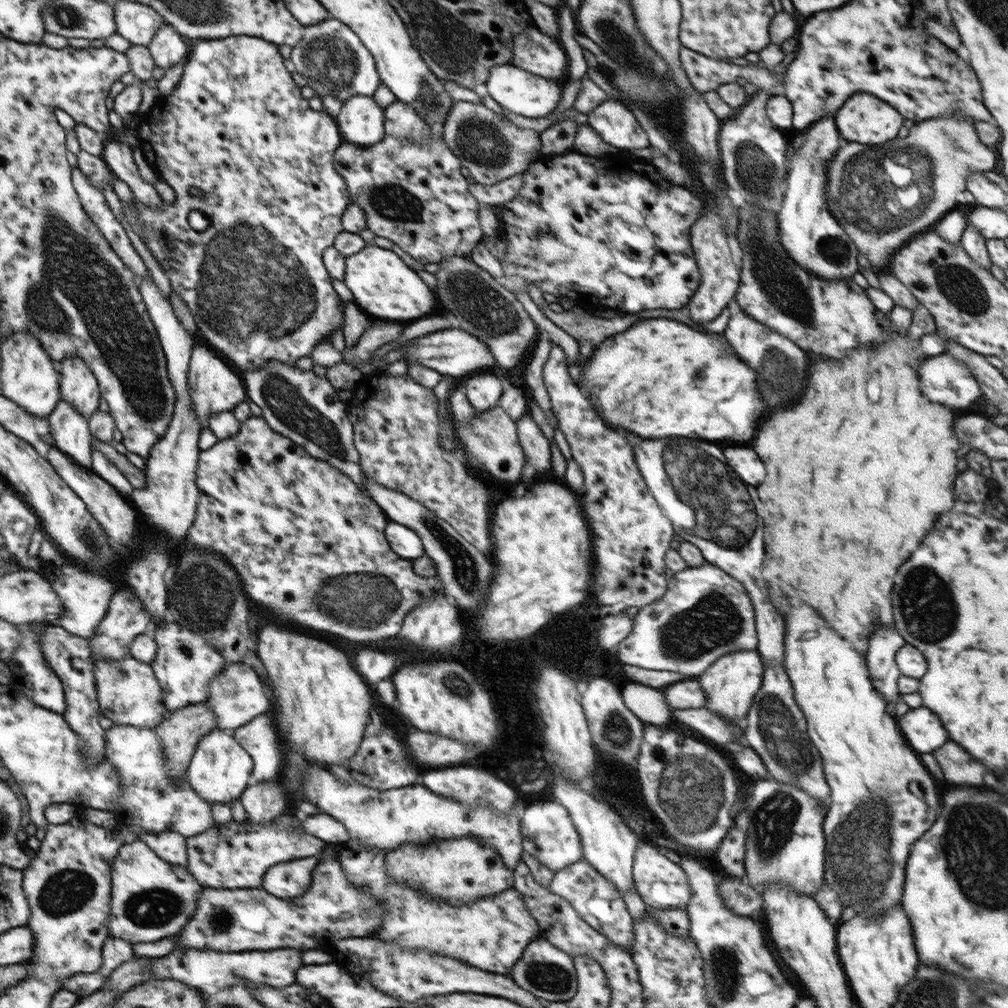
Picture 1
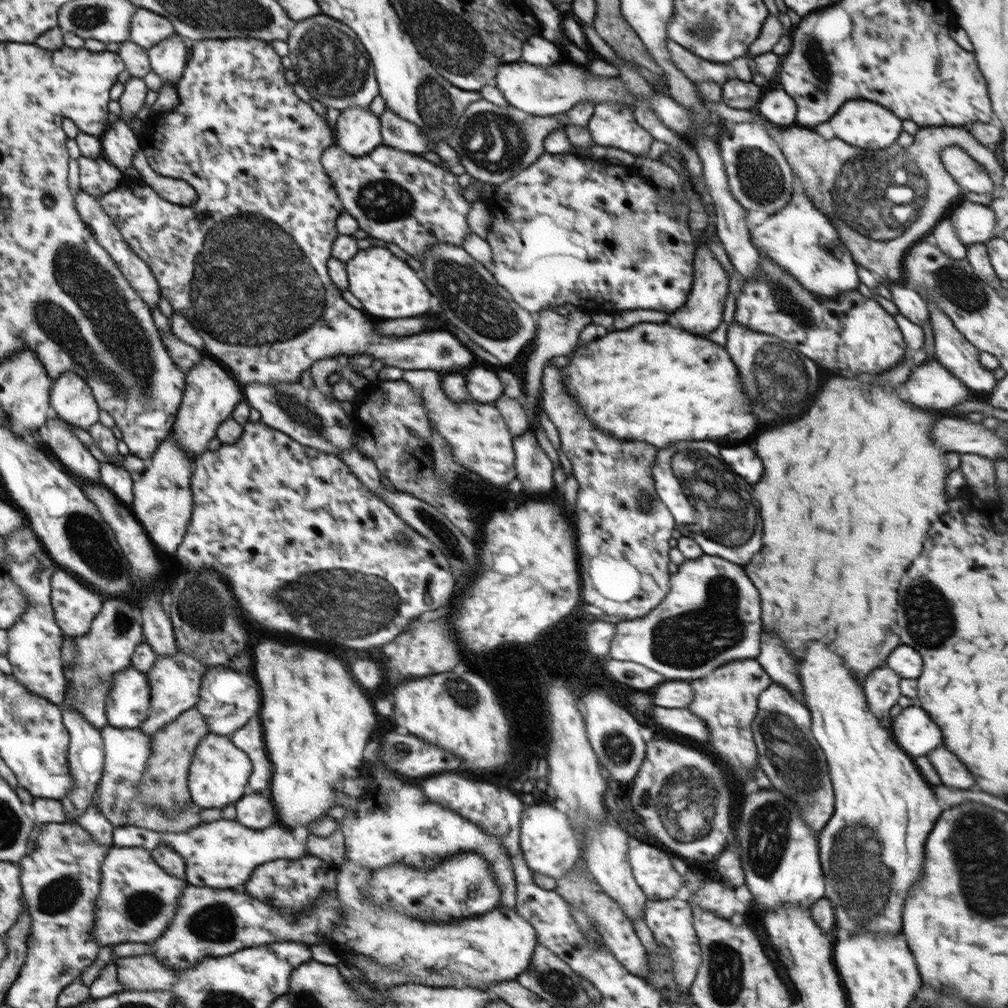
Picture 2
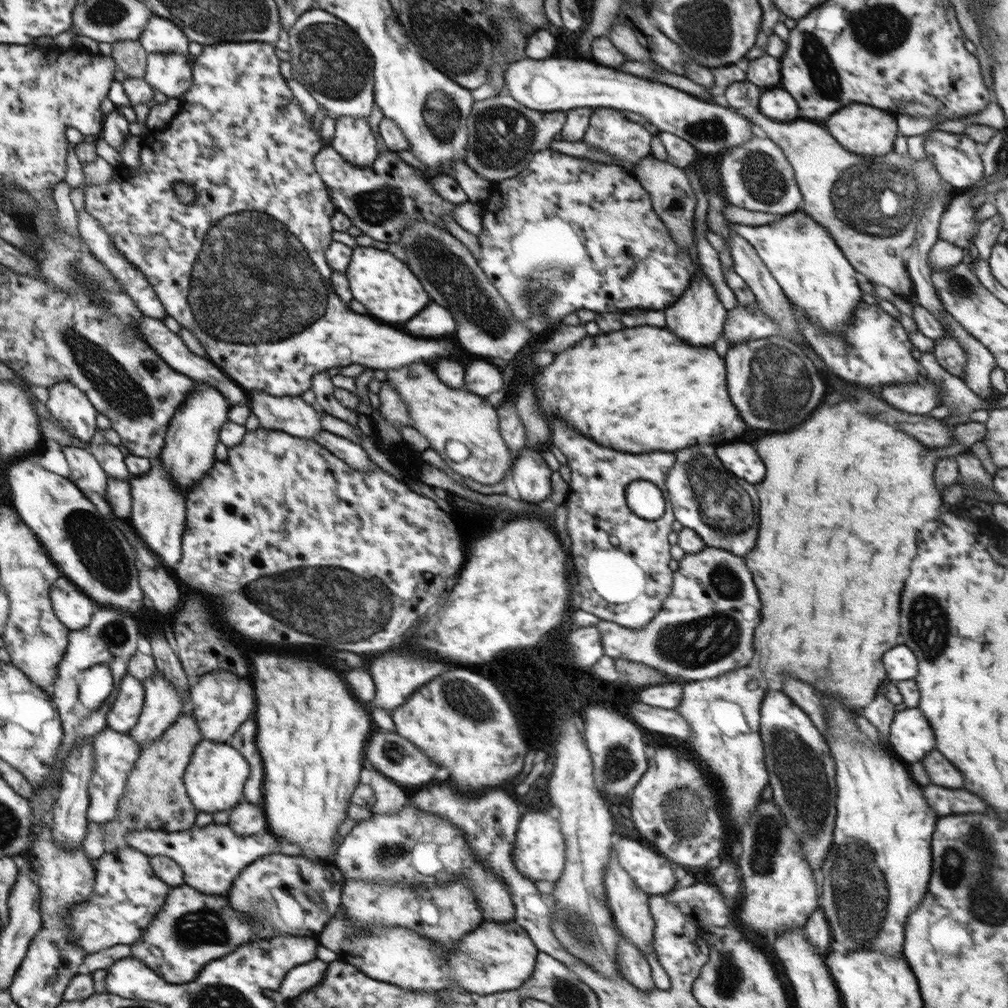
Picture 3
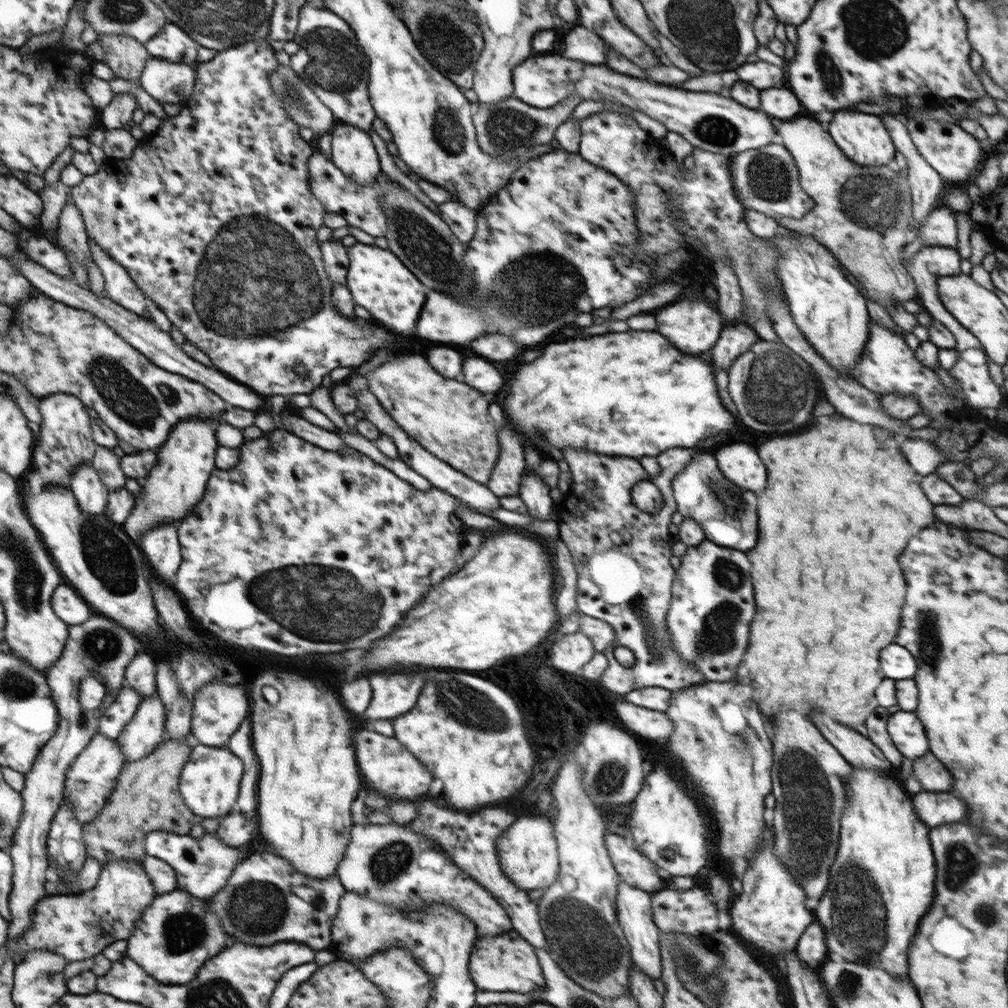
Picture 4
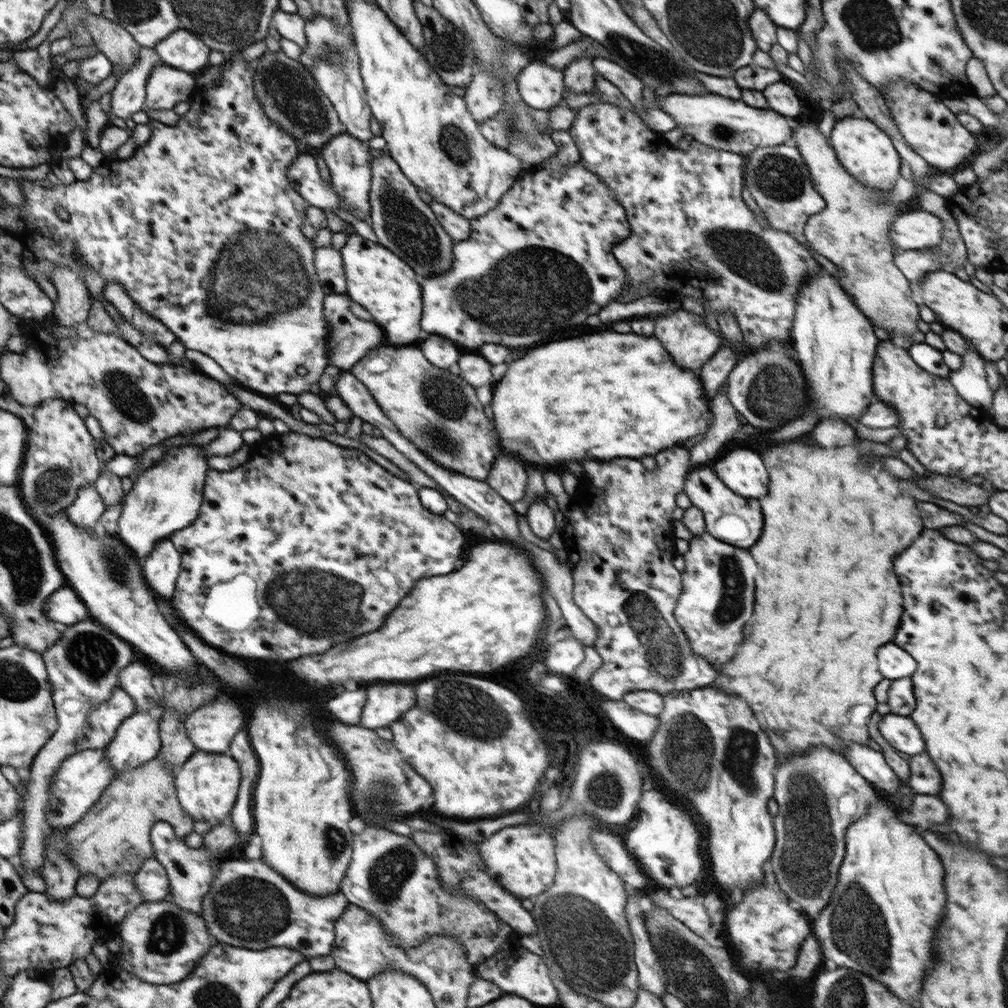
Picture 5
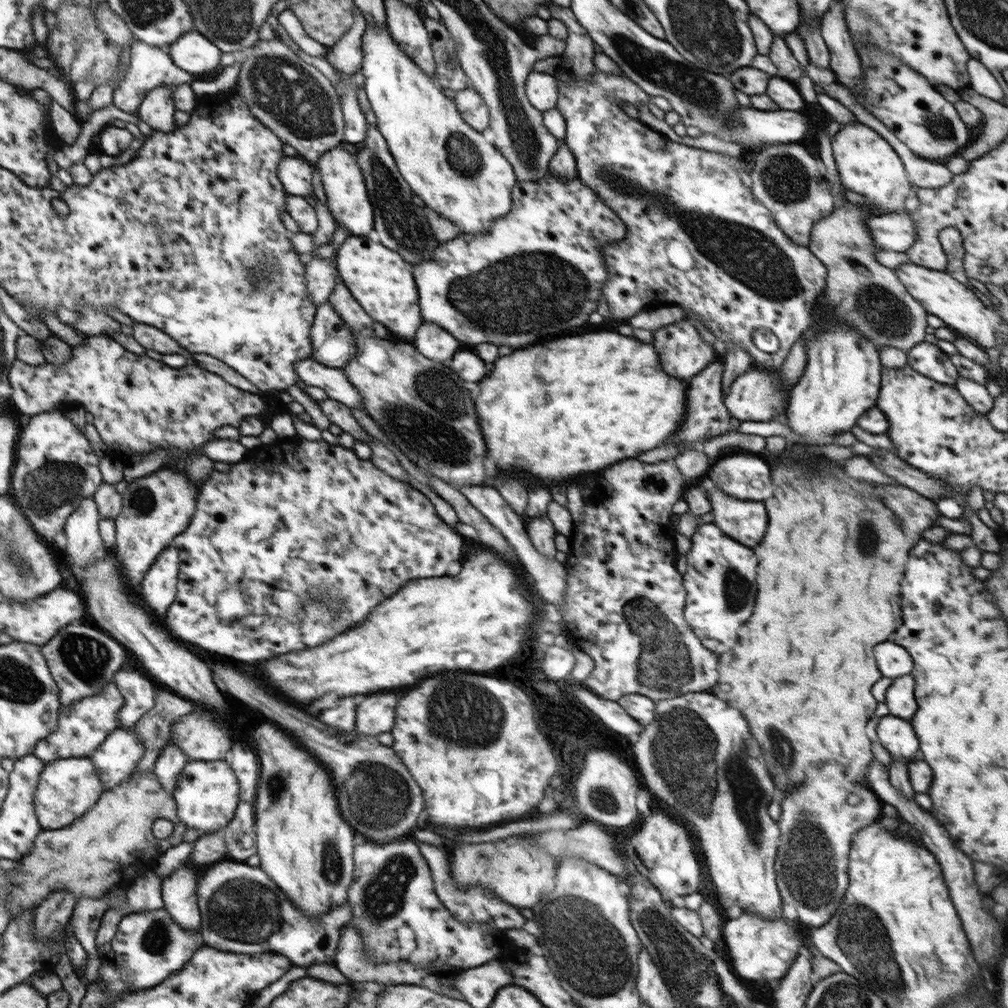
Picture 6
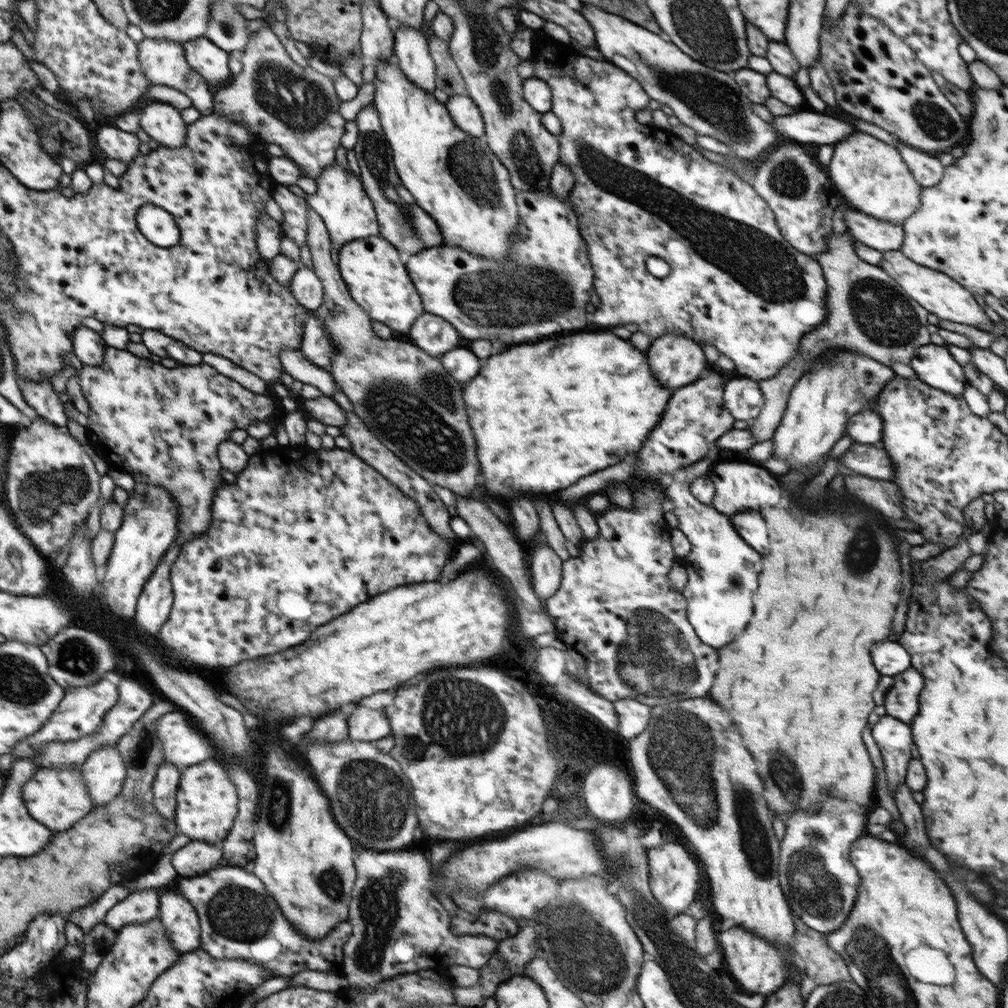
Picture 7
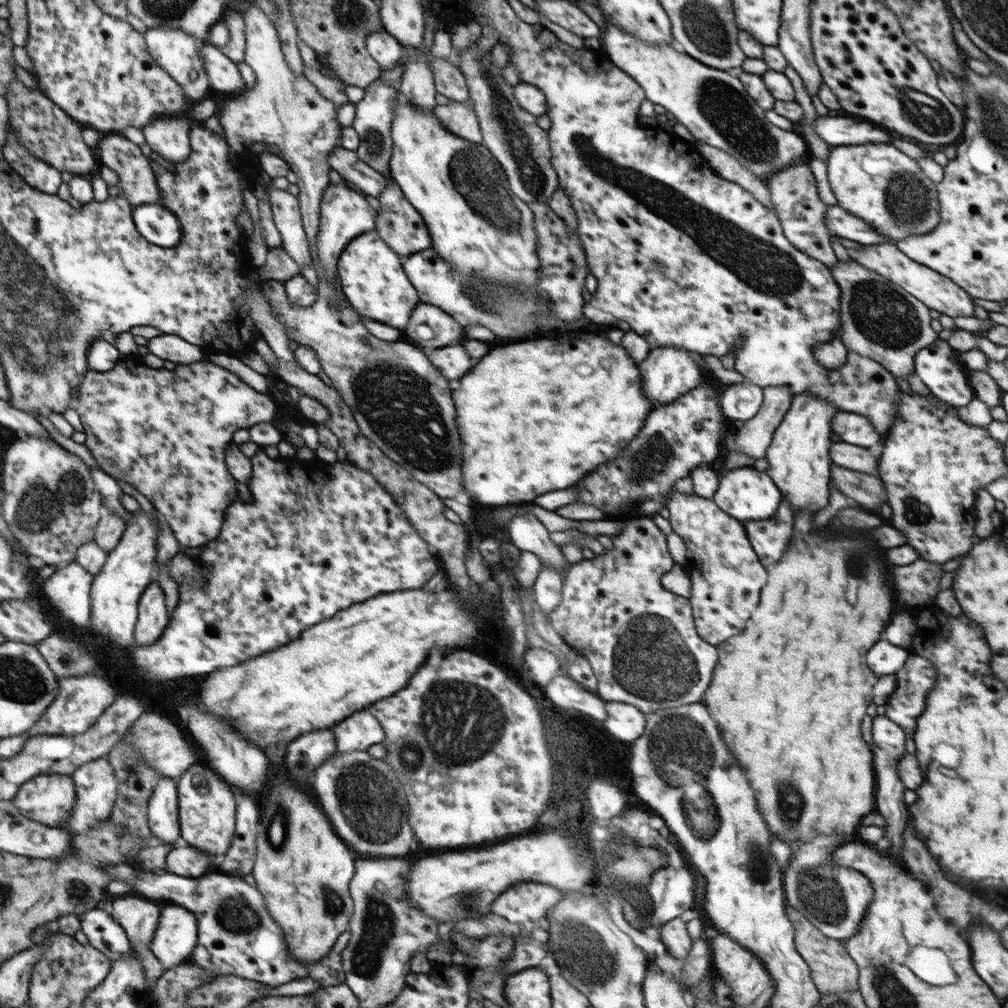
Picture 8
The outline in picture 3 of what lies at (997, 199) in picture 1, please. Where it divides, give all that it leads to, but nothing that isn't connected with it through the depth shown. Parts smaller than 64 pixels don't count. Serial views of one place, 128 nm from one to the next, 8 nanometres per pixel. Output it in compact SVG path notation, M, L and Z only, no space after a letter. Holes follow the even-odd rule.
M939 129L927 134L924 143L926 156L932 161L940 177L955 190L964 191L978 189L978 184L984 180L984 166L980 159L981 148L982 145L964 134L954 134Z

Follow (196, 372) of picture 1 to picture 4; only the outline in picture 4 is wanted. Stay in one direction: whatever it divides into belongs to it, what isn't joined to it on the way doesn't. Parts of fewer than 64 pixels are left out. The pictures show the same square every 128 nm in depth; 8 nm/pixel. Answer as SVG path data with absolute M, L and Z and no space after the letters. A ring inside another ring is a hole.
M224 415L212 417L190 417L183 420L170 433L170 438L157 451L157 464L148 472L141 482L143 492L134 495L134 508L123 523L123 528L132 539L139 542L142 531L183 519L192 511L196 503L200 503L206 494L207 484L216 469L216 456L219 449L214 428L215 422L225 423Z

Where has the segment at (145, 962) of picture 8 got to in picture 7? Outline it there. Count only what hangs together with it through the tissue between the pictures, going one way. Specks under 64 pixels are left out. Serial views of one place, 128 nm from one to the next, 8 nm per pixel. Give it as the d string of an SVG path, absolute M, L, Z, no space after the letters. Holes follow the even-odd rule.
M142 888L131 891L125 900L110 908L105 917L105 926L110 931L120 931L127 924L149 922L158 914L158 890Z

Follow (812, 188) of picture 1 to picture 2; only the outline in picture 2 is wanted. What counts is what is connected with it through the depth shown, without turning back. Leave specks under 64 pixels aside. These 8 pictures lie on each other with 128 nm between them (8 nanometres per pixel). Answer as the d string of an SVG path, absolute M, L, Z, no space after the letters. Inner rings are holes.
M794 190L792 199L770 216L762 225L749 231L752 244L759 253L770 257L774 263L784 267L796 277L808 291L822 297L834 299L840 293L858 289L860 279L852 253L840 239L836 227L802 190Z

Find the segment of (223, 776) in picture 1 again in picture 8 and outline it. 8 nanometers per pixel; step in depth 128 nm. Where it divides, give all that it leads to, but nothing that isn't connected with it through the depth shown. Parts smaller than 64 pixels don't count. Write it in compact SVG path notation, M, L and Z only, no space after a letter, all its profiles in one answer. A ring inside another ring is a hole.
M190 768L177 781L180 834L188 844L218 860L231 846L236 830L236 798L232 788L210 768Z

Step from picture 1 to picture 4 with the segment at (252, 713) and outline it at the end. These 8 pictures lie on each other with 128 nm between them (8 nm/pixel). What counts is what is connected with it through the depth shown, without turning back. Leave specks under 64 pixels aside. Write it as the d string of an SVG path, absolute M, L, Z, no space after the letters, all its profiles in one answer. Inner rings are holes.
M220 680L212 681L200 687L200 691L193 698L191 720L193 741L197 744L226 749L230 746L231 736L239 730L244 719L249 717L248 714L251 714L250 700L242 686L230 686Z

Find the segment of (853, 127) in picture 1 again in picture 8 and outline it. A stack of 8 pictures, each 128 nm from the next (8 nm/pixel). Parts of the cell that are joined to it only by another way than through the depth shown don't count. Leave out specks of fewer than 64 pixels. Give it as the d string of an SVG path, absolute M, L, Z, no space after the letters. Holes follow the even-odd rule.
M866 143L831 148L827 160L827 175L832 192L837 198L837 205L876 227L892 242L898 242L908 235L932 231L939 222L940 204L936 182L932 182L920 170L918 160L902 154L890 143Z

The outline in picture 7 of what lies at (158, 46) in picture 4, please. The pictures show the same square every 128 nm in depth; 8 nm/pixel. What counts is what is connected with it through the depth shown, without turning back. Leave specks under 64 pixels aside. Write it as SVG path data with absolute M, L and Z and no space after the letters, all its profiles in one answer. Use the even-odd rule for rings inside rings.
M206 35L184 43L184 58L212 89L224 87L230 78L228 52Z

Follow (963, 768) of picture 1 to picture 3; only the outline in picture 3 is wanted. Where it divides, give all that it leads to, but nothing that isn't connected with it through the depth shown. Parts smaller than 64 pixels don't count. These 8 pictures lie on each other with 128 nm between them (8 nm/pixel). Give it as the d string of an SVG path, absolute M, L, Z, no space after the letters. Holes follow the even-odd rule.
M930 751L928 756L921 760L921 763L930 778L930 784L944 786L944 788L962 788L964 786L964 776L940 752Z

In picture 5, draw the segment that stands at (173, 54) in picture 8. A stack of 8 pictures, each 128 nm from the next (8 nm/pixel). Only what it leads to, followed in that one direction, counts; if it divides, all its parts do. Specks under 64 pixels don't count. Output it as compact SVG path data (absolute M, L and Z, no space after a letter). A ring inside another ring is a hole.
M141 47L136 64L122 75L111 91L110 114L114 118L128 120L134 112L140 112L145 105L147 79L156 65L165 64L154 48Z

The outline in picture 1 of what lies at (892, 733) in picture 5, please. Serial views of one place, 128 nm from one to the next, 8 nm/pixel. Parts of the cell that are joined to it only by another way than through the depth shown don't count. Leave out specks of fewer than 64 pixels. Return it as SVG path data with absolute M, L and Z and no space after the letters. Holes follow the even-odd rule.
M924 706L897 717L908 744L916 752L934 752L948 742L948 732L934 712Z

